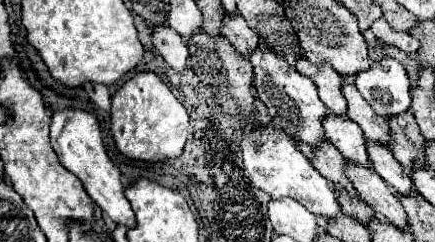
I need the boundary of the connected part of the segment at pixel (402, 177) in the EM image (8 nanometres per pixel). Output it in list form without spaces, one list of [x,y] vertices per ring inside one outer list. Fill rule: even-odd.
[[[367,143],[367,155],[371,161],[371,167],[379,173],[381,179],[399,195],[413,193],[413,183],[409,173],[401,167],[401,163],[393,157],[393,153],[381,145],[381,143]]]

